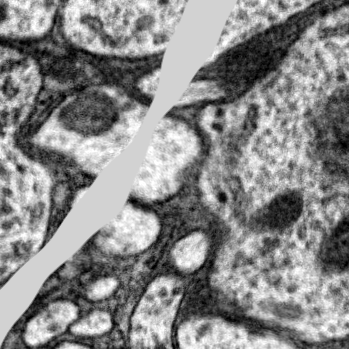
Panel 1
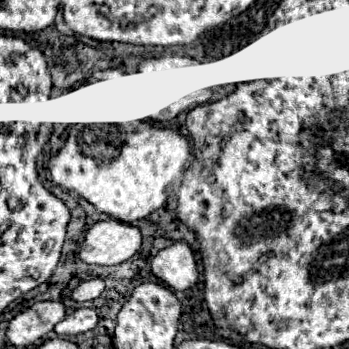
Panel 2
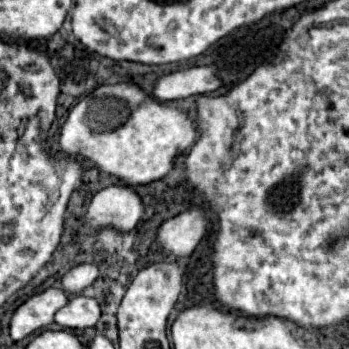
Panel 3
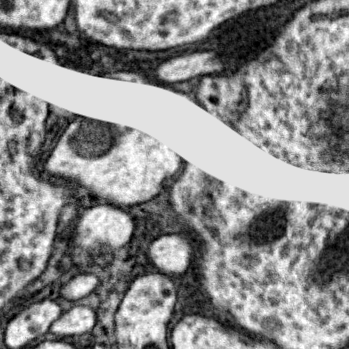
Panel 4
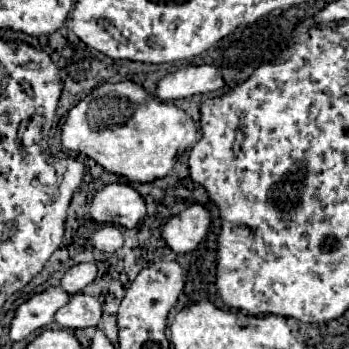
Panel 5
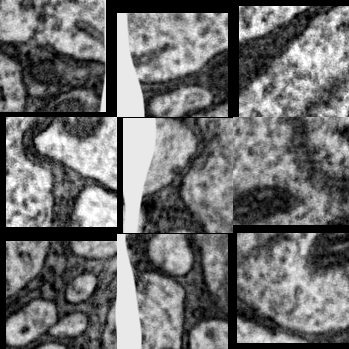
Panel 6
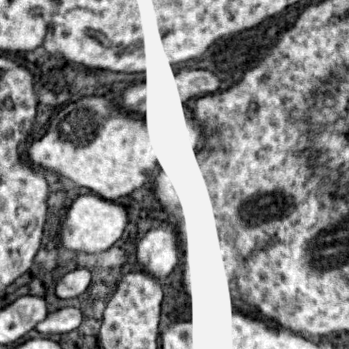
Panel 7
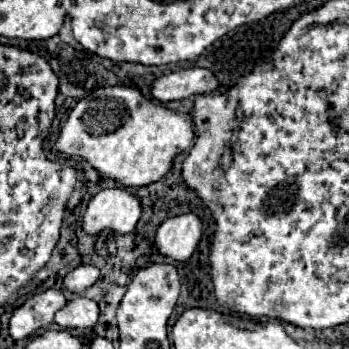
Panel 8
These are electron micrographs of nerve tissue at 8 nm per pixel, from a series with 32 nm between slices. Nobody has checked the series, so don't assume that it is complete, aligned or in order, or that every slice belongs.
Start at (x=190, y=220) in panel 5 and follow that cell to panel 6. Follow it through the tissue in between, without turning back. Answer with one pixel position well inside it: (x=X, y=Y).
(x=169, y=253)

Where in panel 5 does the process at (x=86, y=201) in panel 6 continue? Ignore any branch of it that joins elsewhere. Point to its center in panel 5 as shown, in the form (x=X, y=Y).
(x=118, y=204)

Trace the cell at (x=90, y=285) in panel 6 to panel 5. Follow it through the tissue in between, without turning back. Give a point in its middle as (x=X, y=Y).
(x=78, y=278)

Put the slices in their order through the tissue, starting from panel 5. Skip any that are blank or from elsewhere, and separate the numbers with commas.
5, 3, 8, 4, 1, 2, 7, 6

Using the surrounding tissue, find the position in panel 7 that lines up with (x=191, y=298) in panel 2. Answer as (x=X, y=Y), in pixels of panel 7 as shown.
(x=173, y=280)

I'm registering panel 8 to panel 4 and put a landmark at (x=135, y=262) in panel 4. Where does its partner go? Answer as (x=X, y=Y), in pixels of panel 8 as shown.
(x=139, y=253)

